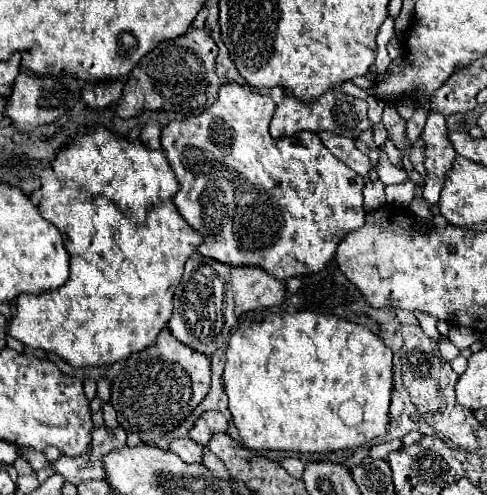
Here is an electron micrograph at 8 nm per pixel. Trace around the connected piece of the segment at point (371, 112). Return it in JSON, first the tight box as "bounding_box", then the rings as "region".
{"bounding_box":[368,97,382,125],"region":[[[368,97],[368,119],[372,125],[380,123],[380,117],[382,117],[382,101],[376,99],[376,97]]]}

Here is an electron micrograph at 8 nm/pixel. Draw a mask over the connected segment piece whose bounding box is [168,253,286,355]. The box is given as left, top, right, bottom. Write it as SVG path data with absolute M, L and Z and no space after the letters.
M194 253L186 261L182 285L174 295L174 315L168 321L168 329L184 345L204 355L212 355L226 347L242 313L258 307L276 307L284 297L284 283L266 271L260 271L260 267L232 267Z

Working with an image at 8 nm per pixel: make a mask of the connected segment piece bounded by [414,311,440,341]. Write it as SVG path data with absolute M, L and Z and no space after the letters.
M416 311L414 315L416 315L416 319L418 319L422 331L428 333L428 335L432 335L434 341L438 341L440 333L438 333L438 329L436 329L436 319L434 319L432 315L428 315L428 313L422 313L422 311Z

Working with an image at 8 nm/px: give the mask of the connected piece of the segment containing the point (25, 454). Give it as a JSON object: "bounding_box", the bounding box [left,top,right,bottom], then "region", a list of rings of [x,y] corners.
{"bounding_box":[18,448,49,472],"region":[[[18,448],[18,450],[20,451],[20,456],[29,462],[35,472],[41,470],[46,465],[49,465],[42,452],[26,448]]]}

